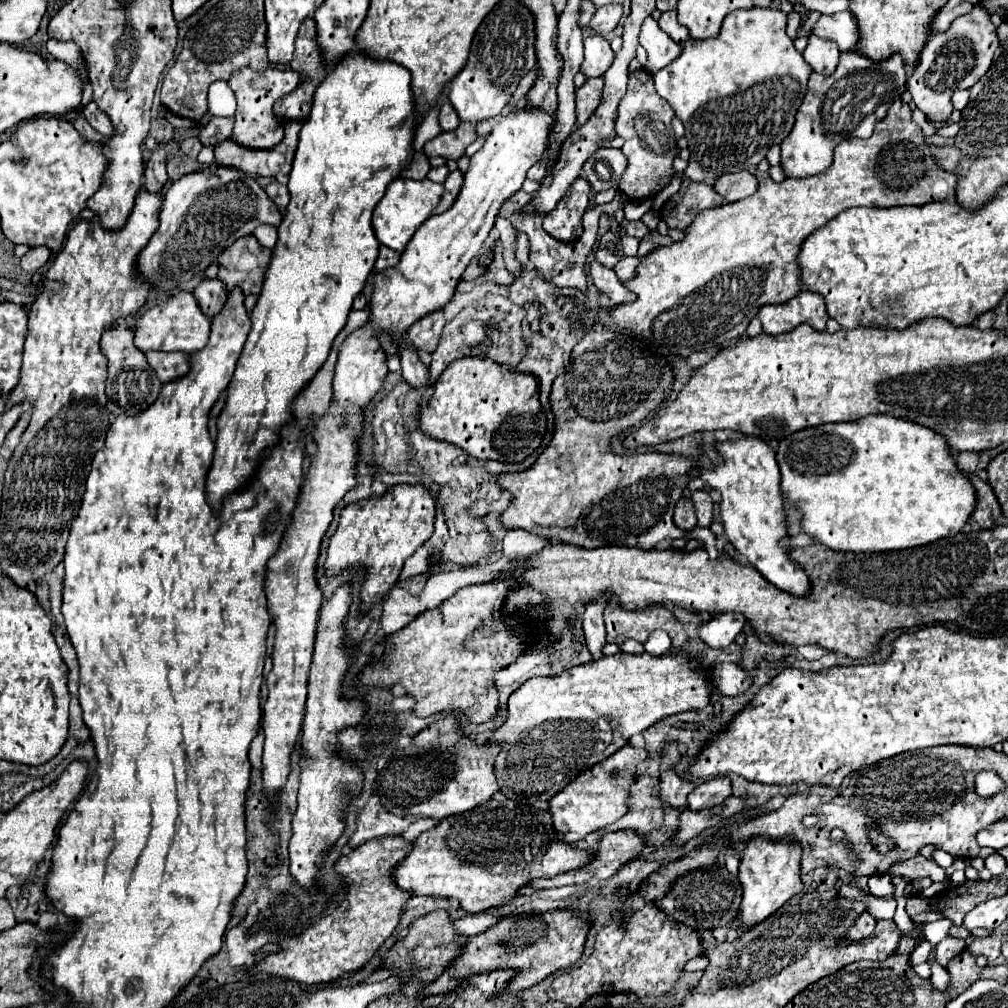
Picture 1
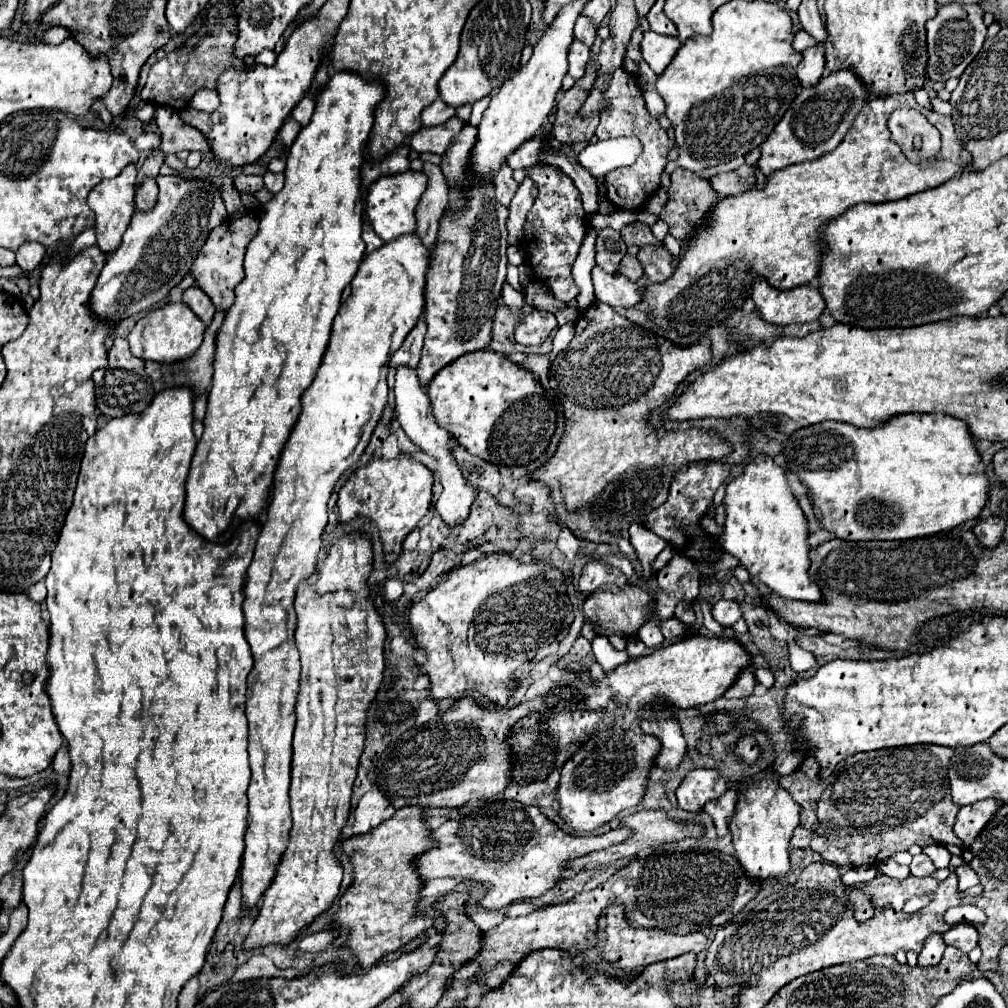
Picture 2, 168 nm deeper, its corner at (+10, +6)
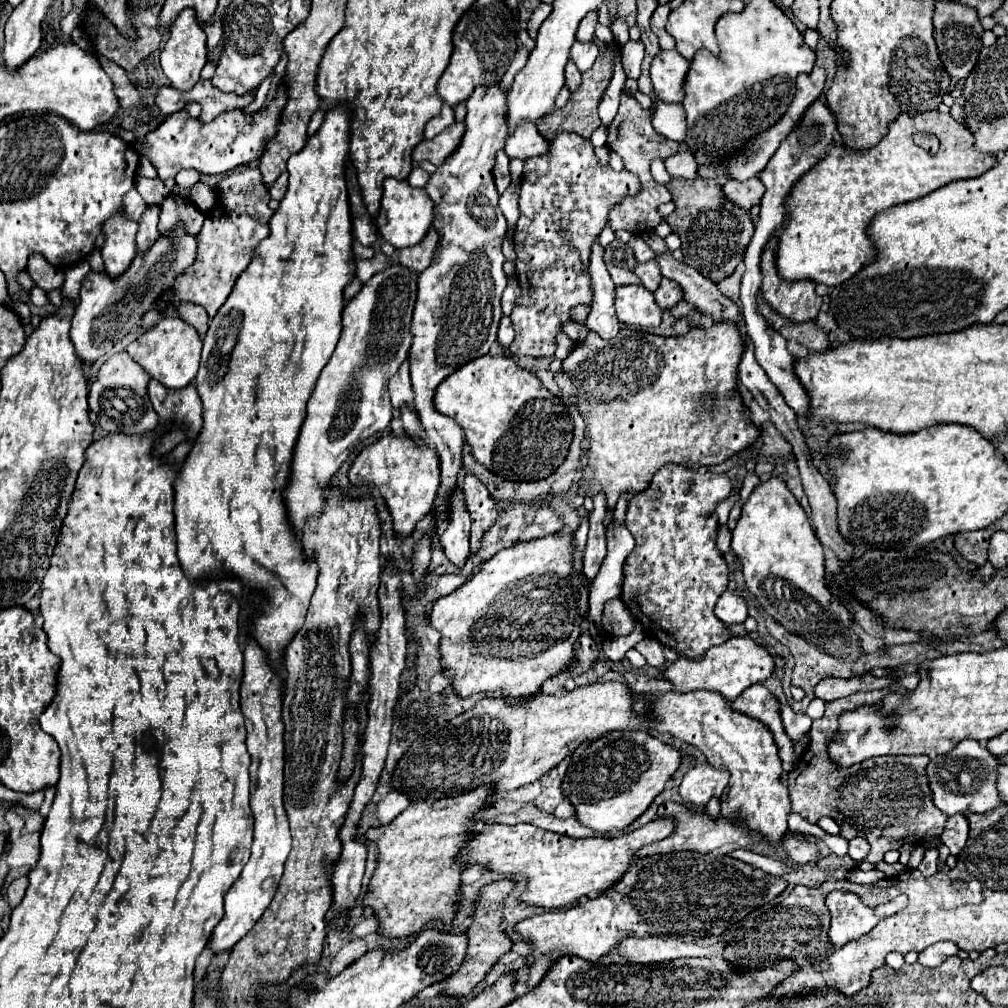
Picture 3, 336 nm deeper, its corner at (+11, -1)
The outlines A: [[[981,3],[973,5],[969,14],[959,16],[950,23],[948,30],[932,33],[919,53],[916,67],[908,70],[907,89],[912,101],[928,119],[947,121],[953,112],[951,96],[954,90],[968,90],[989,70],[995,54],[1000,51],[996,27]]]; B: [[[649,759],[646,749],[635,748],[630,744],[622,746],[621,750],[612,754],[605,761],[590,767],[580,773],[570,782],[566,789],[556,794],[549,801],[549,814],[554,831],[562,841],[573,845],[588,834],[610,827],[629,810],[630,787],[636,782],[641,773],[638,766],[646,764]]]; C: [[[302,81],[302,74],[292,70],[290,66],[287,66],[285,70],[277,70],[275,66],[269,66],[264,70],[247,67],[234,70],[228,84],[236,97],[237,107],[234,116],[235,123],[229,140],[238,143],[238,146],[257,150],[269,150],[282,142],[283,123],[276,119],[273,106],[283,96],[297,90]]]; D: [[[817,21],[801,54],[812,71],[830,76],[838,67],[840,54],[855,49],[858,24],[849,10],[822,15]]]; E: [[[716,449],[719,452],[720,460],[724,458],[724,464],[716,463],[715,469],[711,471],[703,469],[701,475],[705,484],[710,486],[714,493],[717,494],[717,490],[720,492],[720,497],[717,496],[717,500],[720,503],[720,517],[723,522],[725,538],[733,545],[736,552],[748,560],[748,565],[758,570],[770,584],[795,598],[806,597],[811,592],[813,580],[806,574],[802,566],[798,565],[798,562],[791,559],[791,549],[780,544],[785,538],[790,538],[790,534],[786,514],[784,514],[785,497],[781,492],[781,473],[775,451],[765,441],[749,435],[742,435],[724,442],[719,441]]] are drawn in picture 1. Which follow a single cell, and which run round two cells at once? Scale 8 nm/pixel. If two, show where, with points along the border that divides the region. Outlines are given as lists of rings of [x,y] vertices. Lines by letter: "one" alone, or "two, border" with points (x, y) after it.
A: one
B: one
C: one
D: two, border (811, 35), (831, 40), (841, 52)
E: one

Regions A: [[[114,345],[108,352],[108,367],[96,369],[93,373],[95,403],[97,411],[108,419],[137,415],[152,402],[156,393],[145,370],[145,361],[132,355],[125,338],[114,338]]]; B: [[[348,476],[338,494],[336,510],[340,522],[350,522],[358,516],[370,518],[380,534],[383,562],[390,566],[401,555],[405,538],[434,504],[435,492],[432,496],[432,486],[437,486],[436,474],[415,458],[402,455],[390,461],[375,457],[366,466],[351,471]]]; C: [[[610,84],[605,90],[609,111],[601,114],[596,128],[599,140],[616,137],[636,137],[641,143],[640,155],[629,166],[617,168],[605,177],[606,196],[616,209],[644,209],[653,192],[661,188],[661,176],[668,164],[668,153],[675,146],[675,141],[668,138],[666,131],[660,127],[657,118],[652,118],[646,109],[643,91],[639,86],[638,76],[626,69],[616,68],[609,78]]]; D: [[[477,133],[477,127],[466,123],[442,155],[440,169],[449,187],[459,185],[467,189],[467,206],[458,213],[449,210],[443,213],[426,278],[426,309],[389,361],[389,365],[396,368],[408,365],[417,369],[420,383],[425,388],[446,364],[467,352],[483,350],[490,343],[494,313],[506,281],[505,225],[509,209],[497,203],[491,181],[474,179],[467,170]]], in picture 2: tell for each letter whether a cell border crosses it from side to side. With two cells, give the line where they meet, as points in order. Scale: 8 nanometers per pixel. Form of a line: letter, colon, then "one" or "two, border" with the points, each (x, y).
A: one
B: one
C: one
D: two, border (423, 316), (426, 331), (422, 340), (417, 368)

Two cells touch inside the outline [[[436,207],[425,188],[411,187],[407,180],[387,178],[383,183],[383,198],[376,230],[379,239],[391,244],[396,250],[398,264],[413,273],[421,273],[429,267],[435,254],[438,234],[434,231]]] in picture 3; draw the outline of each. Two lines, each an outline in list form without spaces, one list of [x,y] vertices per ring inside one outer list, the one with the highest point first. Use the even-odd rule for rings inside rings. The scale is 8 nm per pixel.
[[[387,178],[383,183],[383,198],[375,222],[379,239],[391,244],[397,251],[418,246],[434,228],[435,213],[435,203],[425,188],[411,187],[407,180]]]
[[[431,228],[429,234],[418,246],[408,247],[397,251],[396,258],[398,264],[406,267],[406,270],[413,273],[421,273],[429,267],[435,254],[435,248],[438,242],[438,234]]]

